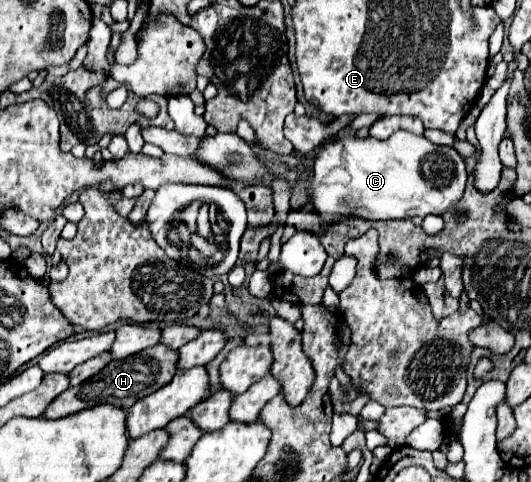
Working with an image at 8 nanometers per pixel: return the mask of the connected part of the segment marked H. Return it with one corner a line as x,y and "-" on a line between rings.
164,344
150,346
136,356
124,358
124,360
112,360
106,368
102,368
98,374
88,378
86,382
64,390
50,406
48,412
44,412
44,418
64,418
100,404
110,404
122,410
128,410
134,402
140,398
156,392
158,388
166,386
174,374
176,374
176,356
178,352
170,352
170,348
164,348

